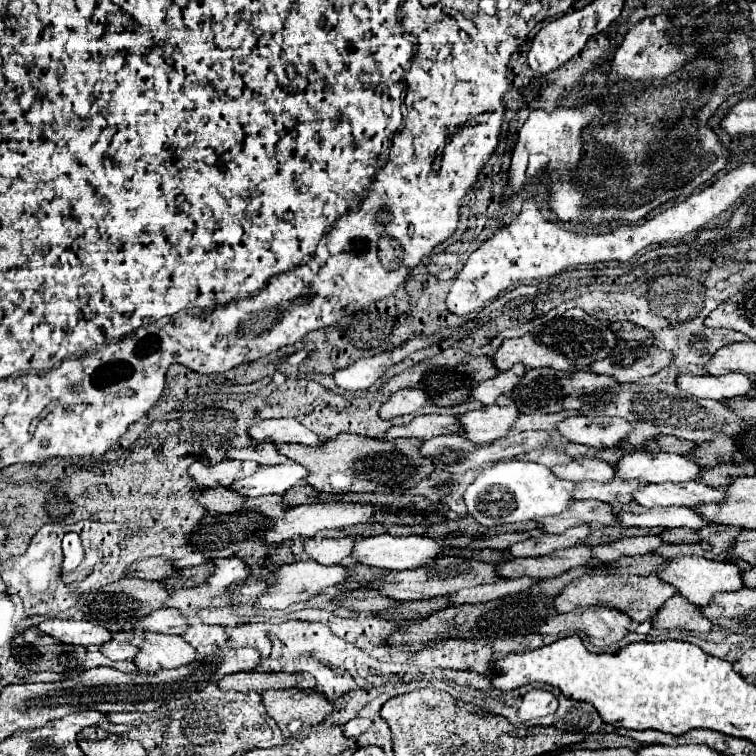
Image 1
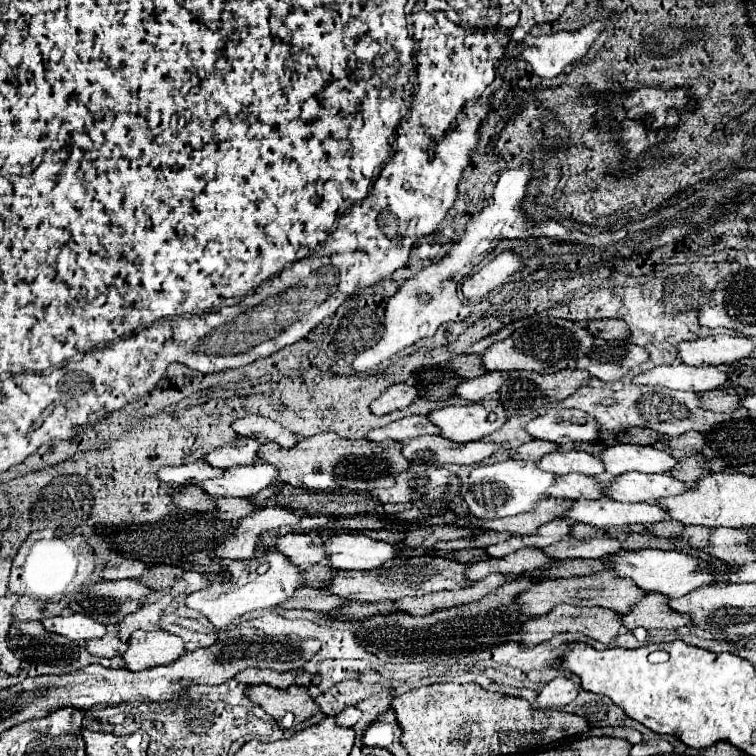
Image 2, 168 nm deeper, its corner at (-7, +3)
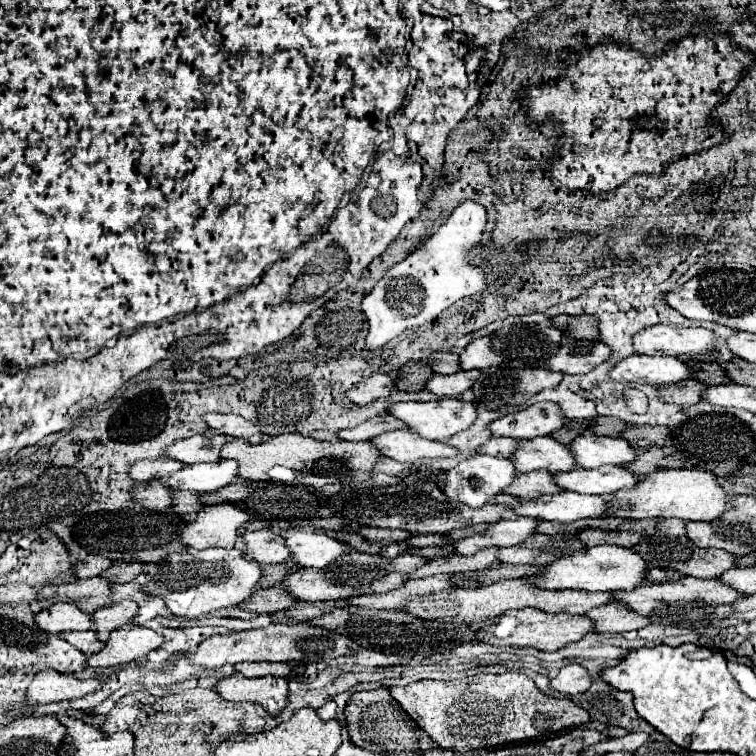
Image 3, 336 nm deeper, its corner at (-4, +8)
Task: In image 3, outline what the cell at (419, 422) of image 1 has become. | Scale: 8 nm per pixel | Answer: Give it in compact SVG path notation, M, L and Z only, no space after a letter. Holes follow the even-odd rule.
M383 414L383 416L373 416L351 430L341 430L337 434L337 438L339 440L369 440L369 438L375 438L383 432L399 430L399 428L405 428L405 424L401 420L397 420L391 414Z

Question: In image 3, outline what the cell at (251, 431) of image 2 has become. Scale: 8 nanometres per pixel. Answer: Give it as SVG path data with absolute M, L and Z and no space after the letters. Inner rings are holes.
M203 414L203 422L209 428L219 430L225 436L243 438L249 444L259 444L263 440L263 434L259 432L259 426L247 422L245 418L241 418L237 414Z

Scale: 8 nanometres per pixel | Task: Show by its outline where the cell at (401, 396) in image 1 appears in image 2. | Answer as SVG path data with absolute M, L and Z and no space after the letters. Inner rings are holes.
M398 383L398 385L392 385L388 387L372 405L372 413L374 415L386 415L390 411L396 411L396 409L402 409L402 407L408 407L410 403L414 403L414 399L418 399L418 389L416 387L410 387L406 383Z

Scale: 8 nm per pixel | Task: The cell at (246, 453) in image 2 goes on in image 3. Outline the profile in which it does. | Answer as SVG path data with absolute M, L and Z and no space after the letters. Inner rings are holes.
M205 432L191 438L183 438L171 446L167 446L165 456L183 464L195 462L219 462L219 450L227 442L227 436L217 432Z

